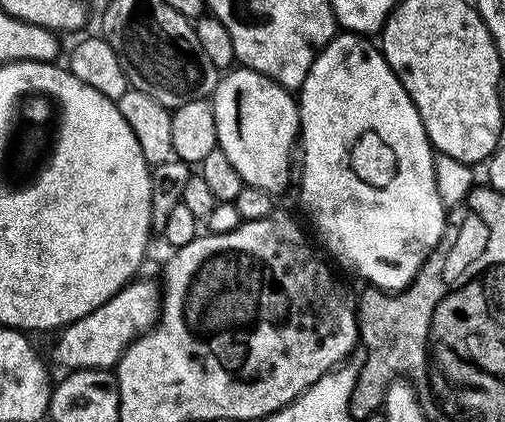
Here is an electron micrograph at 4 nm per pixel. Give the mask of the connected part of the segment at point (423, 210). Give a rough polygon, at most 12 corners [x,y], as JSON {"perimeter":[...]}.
{"perimeter":[[339,31],[297,93],[303,209],[407,288],[448,210],[421,115]]}

